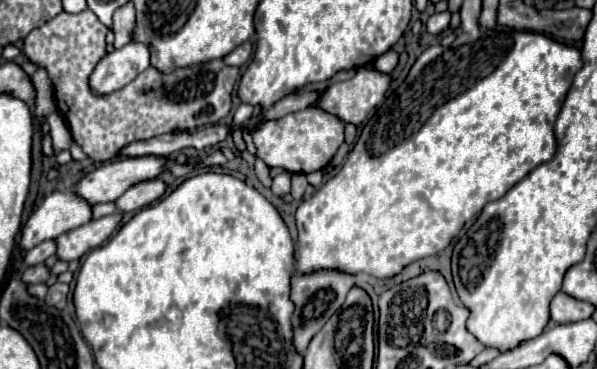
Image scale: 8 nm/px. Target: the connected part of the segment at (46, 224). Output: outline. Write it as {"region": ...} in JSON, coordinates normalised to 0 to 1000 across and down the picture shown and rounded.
{"region":[[[92,518],[52,577],[45,604],[35,621],[32,669],[49,680],[79,648],[92,648],[95,637],[136,615],[152,599],[152,561],[136,550],[136,539],[122,539],[116,518]]]}

